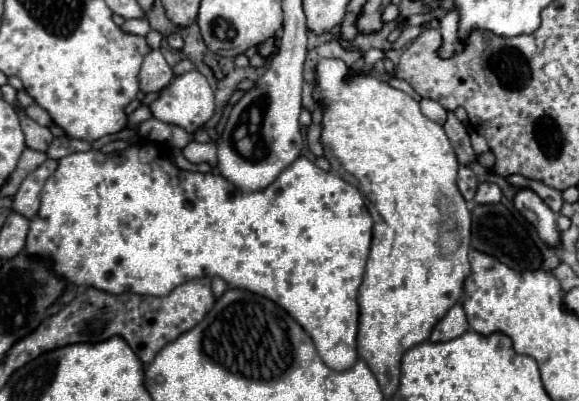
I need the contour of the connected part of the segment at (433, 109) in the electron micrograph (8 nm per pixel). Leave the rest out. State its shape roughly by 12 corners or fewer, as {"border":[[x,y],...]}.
{"border":[[422,99],[420,107],[428,119],[446,121],[446,109],[434,99]]}

